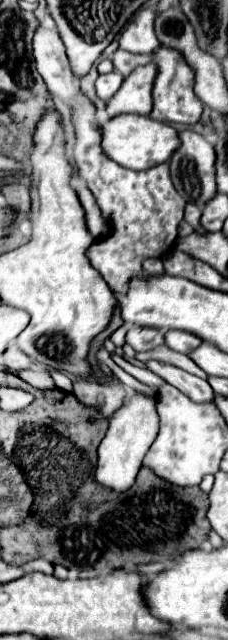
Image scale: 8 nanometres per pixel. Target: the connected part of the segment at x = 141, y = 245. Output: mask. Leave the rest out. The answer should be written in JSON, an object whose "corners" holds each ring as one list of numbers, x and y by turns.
{"corners":[[39,27,33,37,33,55,37,61,37,71,47,83,51,99,69,109,69,119,75,129,75,161,79,175,85,179,95,203,101,209,103,219,109,225,109,235,93,241,87,249,87,257,93,269,99,271,109,289,117,295,125,293,129,281,143,275,145,259,161,259,173,249,177,241,177,229,183,221,185,201,179,197,171,183,169,165,157,165,147,171,131,171,115,161,111,161,101,147,101,125,95,115,95,105,77,85,77,77,71,71,65,45,57,31]]}

